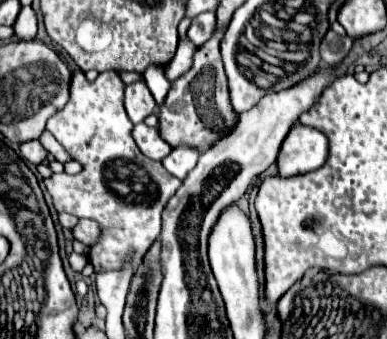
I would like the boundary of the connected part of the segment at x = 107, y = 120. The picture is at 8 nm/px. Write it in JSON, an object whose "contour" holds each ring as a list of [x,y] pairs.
{"contour":[[[75,69],[71,73],[67,105],[46,123],[47,131],[51,131],[65,151],[83,165],[77,175],[53,173],[45,179],[45,187],[57,211],[67,211],[75,217],[87,217],[99,223],[103,243],[91,245],[89,253],[95,273],[121,269],[127,253],[133,253],[133,267],[141,263],[141,255],[161,233],[161,211],[165,203],[181,185],[161,163],[141,155],[135,147],[131,137],[133,123],[123,107],[123,91],[125,83],[115,71],[99,73],[99,77],[89,83],[85,75]]]}

